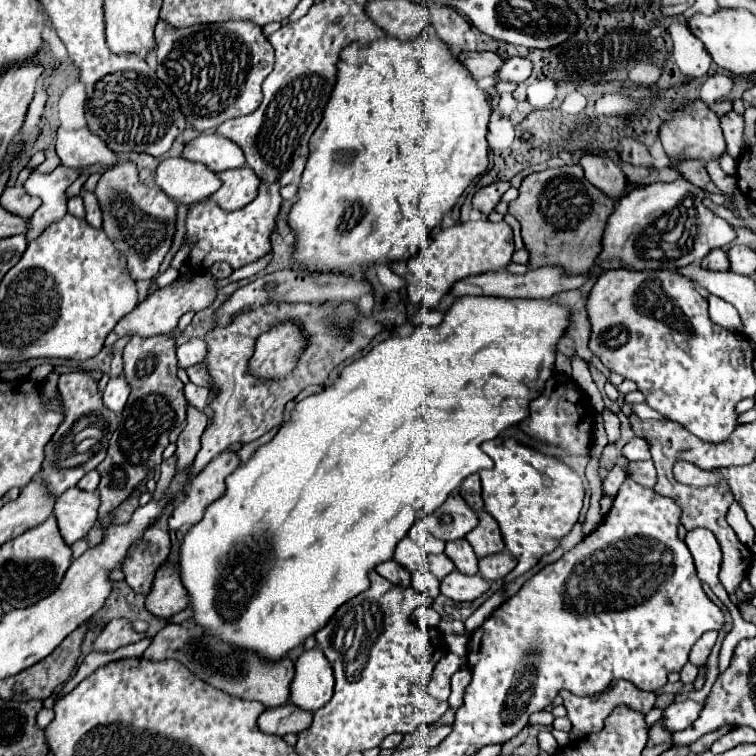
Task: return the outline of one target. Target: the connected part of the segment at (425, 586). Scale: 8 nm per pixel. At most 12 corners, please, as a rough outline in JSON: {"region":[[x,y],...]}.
{"region":[[429,570],[411,572],[411,584],[429,598],[439,596],[439,580]]}

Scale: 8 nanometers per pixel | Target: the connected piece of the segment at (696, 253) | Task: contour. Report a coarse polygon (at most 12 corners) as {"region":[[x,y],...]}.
{"region":[[683,178],[633,190],[599,262],[673,270],[729,246],[735,228]]}

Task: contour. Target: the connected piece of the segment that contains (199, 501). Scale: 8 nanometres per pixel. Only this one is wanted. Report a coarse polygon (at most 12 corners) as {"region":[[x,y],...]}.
{"region":[[237,452],[211,460],[171,512],[169,530],[197,524],[225,494],[225,478],[239,466]]}

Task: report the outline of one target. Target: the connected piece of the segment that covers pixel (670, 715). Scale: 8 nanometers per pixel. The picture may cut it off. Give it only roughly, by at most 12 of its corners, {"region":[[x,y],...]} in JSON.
{"region":[[673,702],[661,718],[667,730],[689,728],[703,702]]}

